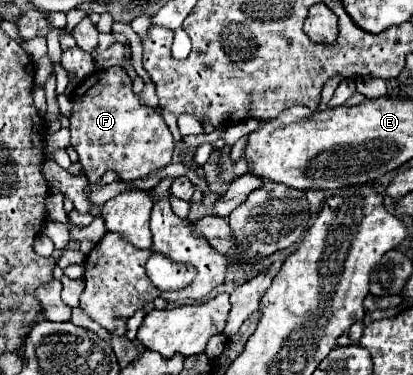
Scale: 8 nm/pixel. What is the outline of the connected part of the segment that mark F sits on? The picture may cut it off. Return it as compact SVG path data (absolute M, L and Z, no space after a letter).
M112 66L96 74L100 74L98 82L86 88L84 94L74 96L74 108L70 114L70 144L78 152L78 162L82 164L82 170L88 176L88 180L94 184L102 178L106 170L116 170L122 180L138 180L146 178L154 170L168 166L172 162L174 138L162 116L158 116L154 108L140 104L140 98L132 92L132 80L126 74L126 70L122 66Z

